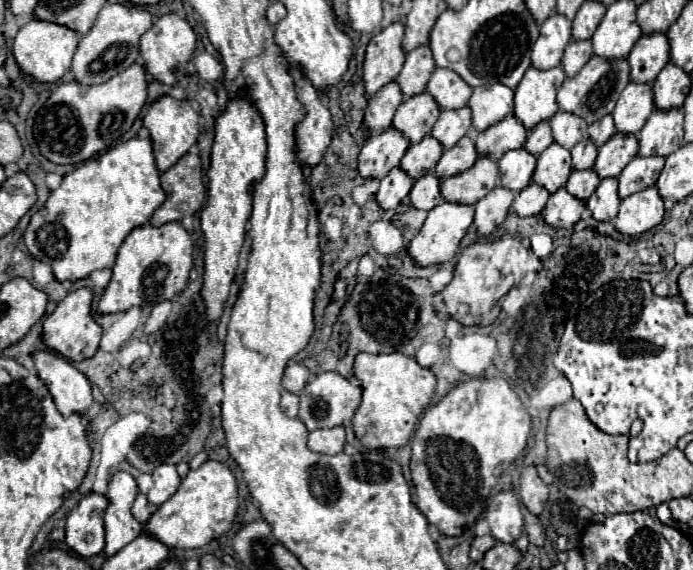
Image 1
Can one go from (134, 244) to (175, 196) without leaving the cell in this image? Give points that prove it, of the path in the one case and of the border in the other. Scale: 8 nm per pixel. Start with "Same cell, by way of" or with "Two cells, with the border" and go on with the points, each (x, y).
Two cells, with the border (149, 223), (152, 226), (160, 227), (164, 224), (167, 224), (168, 222), (182, 222)

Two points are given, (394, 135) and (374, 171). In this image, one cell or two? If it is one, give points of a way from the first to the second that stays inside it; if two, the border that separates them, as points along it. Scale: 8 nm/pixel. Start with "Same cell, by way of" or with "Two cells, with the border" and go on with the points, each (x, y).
Same cell, by way of (390, 164), (375, 172)

